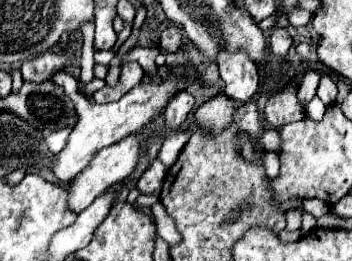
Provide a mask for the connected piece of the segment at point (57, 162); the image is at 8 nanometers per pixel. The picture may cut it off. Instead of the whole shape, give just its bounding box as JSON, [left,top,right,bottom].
[52,73,178,183]

